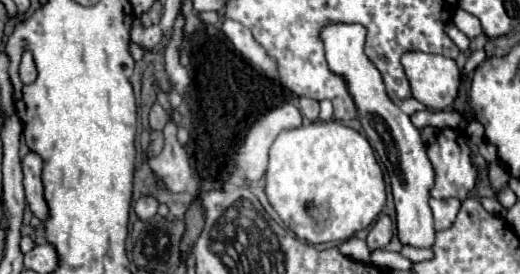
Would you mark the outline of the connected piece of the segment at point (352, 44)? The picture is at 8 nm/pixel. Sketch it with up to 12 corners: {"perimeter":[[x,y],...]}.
{"perimeter":[[360,24],[322,28],[370,146],[390,174],[402,244],[430,248],[434,168],[384,90]]}

